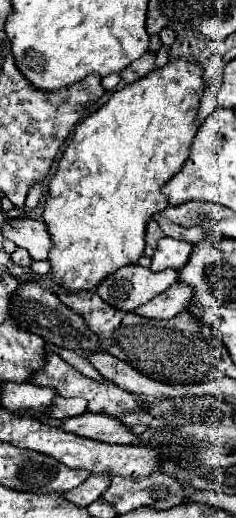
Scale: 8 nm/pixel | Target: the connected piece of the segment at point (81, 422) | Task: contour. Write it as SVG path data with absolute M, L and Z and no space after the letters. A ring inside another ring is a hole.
M85 412L83 416L65 418L65 420L61 420L61 428L75 436L97 440L97 442L139 444L139 440L127 430L127 426L121 426L119 420L111 420L105 414Z

